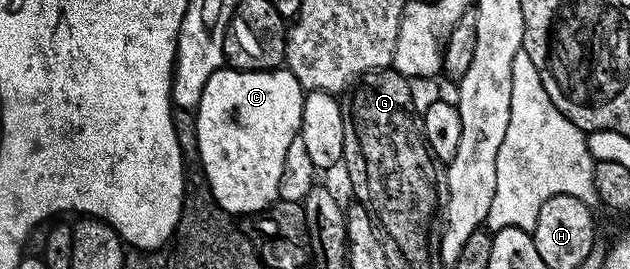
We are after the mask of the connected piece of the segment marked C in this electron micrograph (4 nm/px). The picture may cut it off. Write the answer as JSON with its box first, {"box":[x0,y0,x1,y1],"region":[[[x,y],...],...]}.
{"box":[195,67,305,218],"region":[[[221,67],[203,86],[203,98],[195,109],[199,154],[207,182],[223,210],[237,218],[264,213],[279,197],[283,162],[291,142],[301,130],[305,92],[295,74],[288,70],[243,72],[240,68]]]}

